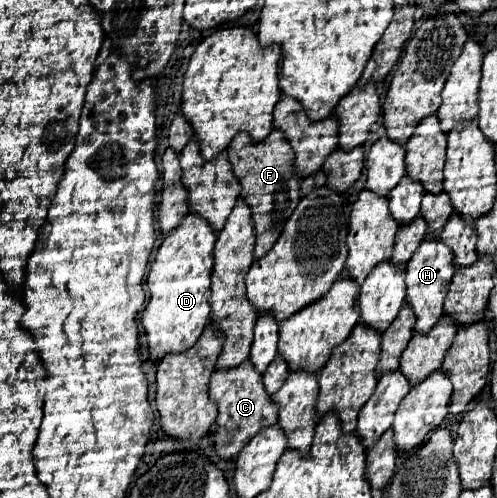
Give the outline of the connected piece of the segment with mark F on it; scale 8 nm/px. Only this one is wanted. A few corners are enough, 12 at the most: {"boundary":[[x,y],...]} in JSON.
{"boundary":[[276,129],[226,151],[252,209],[254,257],[272,249],[302,179]]}

